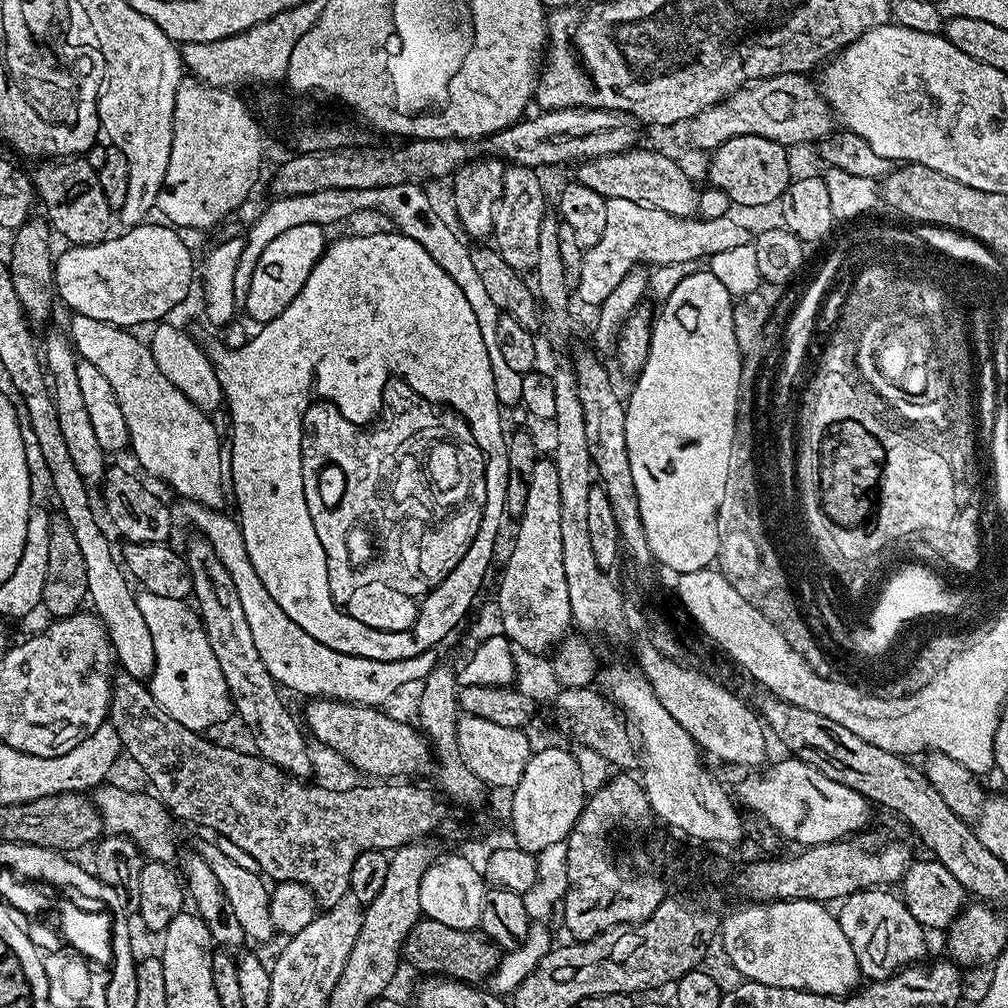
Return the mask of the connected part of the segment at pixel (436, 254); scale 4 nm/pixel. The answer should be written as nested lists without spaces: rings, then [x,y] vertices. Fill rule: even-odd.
[[[399,184],[393,188],[367,188],[366,190],[358,190],[355,186],[348,186],[348,188],[335,186],[332,189],[318,190],[316,193],[294,194],[293,197],[298,201],[298,226],[307,224],[331,226],[339,220],[346,219],[347,216],[354,215],[355,212],[376,211],[392,219],[391,227],[395,231],[406,234],[406,238],[414,238],[414,242],[426,246],[426,254],[430,254],[430,258],[434,258],[434,262],[438,262],[438,266],[442,266],[442,270],[446,270],[446,273],[454,278],[454,282],[458,284],[463,294],[466,294],[466,299],[470,302],[475,317],[478,318],[478,327],[482,330],[483,341],[486,342],[487,353],[490,356],[490,366],[493,367],[494,387],[498,402],[501,406],[519,405],[522,398],[524,374],[509,367],[505,356],[501,353],[501,346],[497,341],[501,310],[498,306],[494,306],[484,283],[480,281],[474,261],[470,258],[472,248],[464,245],[465,241],[461,233],[451,223],[448,225],[440,217],[439,210],[432,205],[431,198],[424,191],[425,189],[418,184]]]

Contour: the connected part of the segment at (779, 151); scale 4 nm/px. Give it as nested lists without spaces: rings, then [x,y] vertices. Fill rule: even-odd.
[[[754,134],[730,138],[711,153],[707,183],[723,190],[736,206],[741,204],[744,208],[764,208],[767,204],[775,205],[794,179],[788,152],[785,145],[770,138],[758,138]]]

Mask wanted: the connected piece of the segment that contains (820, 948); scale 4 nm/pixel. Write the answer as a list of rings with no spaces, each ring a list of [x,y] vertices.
[[[770,900],[748,902],[723,917],[718,929],[718,944],[724,947],[734,971],[744,980],[762,982],[766,986],[813,991],[814,994],[847,996],[861,987],[862,975],[854,949],[842,934],[842,926],[835,915],[827,912],[819,900]]]

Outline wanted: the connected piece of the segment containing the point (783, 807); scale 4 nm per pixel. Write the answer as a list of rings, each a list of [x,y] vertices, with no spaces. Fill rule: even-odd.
[[[787,758],[780,760],[776,765],[769,767],[768,771],[768,817],[765,818],[774,830],[785,841],[793,840],[796,846],[810,844],[825,844],[835,840],[843,840],[859,833],[868,824],[869,800],[857,790],[852,790],[840,782],[834,782],[826,774],[820,773],[814,766],[802,760]]]

